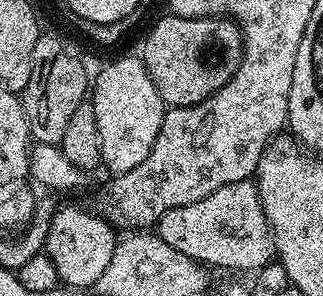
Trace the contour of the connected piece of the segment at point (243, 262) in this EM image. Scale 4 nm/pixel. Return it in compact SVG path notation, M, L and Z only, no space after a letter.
M253 180L221 186L192 205L170 209L156 224L156 233L166 245L203 265L236 271L257 271L275 256L274 239Z

